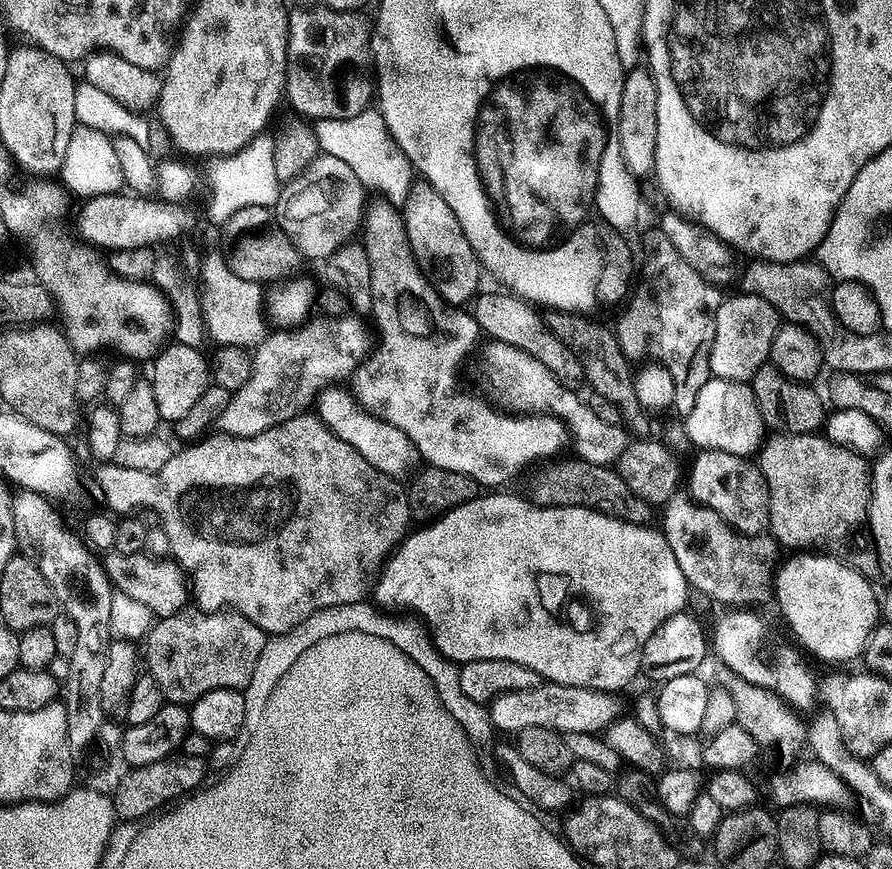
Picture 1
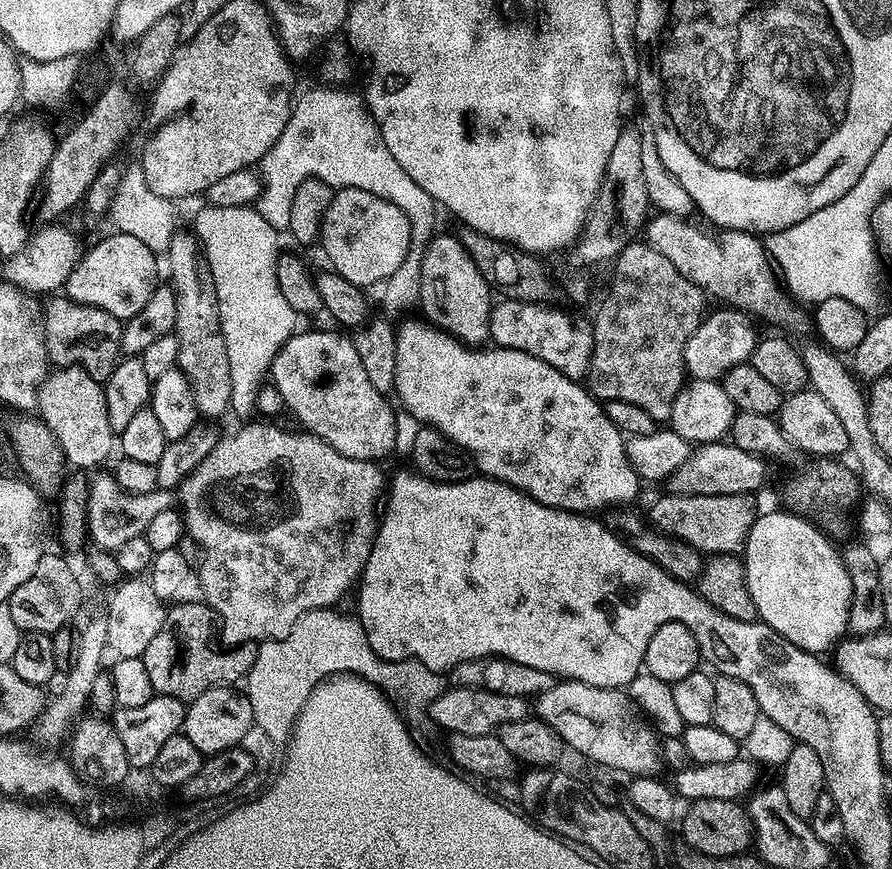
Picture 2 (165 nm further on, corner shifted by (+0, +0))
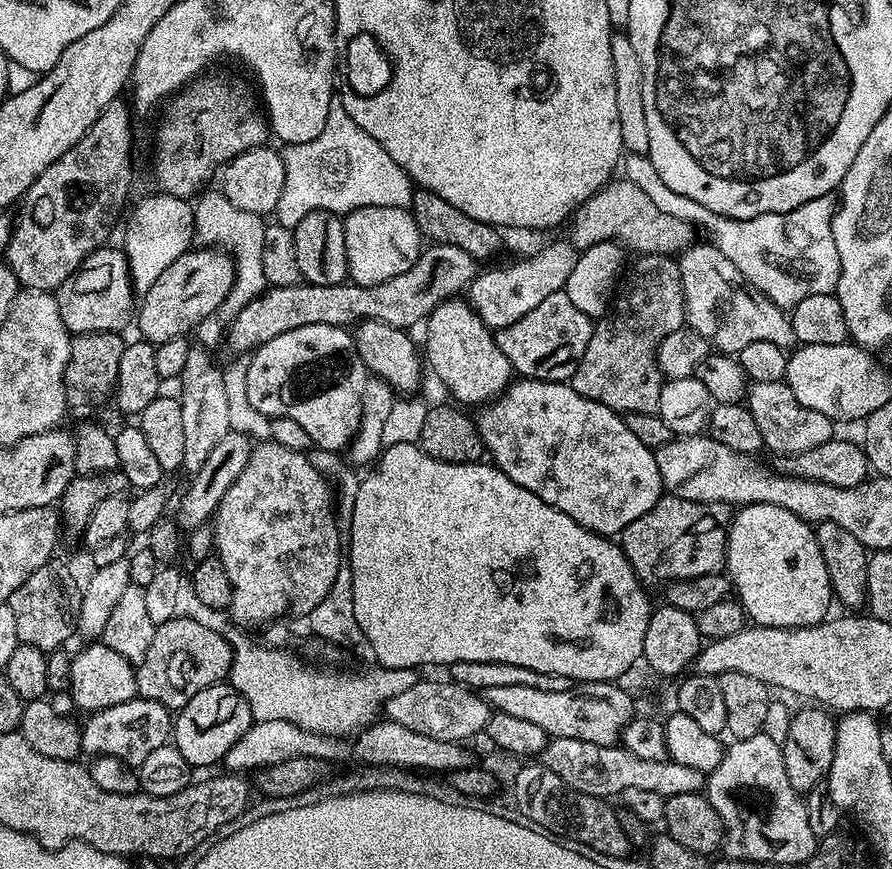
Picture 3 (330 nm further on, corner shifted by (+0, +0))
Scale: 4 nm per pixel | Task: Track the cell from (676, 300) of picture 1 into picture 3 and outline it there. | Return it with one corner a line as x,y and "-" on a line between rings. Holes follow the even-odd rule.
640,256
637,261
632,273
631,268
627,273
628,281
626,276
622,287
615,293
608,311
593,323
590,342
586,342
586,354
582,354
570,383
582,398
598,402
615,412
657,414
666,377
656,361
656,351
666,334
674,334
674,330
685,327
684,291
679,263
672,256

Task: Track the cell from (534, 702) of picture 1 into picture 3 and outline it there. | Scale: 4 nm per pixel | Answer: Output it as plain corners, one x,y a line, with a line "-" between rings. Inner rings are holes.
417,679
410,690
402,690
402,694
390,698
384,704
383,715
398,726
406,726
406,730
414,730
414,734
442,738
442,742
468,742
471,736
479,732
481,735
487,729
490,715
483,695
471,688
463,688
461,684
444,680

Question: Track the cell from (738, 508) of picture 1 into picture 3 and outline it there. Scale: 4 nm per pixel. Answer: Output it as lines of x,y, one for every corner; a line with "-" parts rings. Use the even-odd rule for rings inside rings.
665,494
653,508
642,514
642,518
634,518
634,522
624,528
618,537
618,543
634,574
645,586
664,586
673,580
693,580
706,574
723,573
728,559
728,526
733,515
733,509
727,504
690,502
686,498

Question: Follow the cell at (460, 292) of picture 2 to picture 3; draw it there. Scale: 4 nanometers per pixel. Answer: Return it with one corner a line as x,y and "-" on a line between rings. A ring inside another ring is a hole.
464,298
444,300
428,315
424,328
422,352
440,384
457,405
483,406
502,395
514,379
506,354
498,350
493,329
487,328

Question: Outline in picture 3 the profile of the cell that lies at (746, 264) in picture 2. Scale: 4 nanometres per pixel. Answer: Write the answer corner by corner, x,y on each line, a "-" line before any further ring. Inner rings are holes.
623,178
613,179
586,202
579,204
572,213
567,228
566,239
578,250
598,242
614,240
629,253
636,252
640,256
672,256
694,243
693,225
658,210
658,206
654,206
654,201
639,186
634,186
634,182

